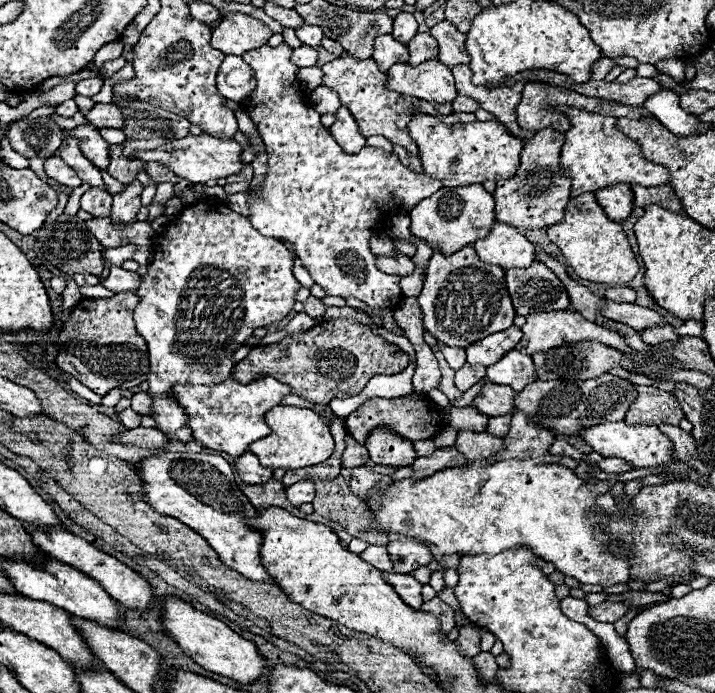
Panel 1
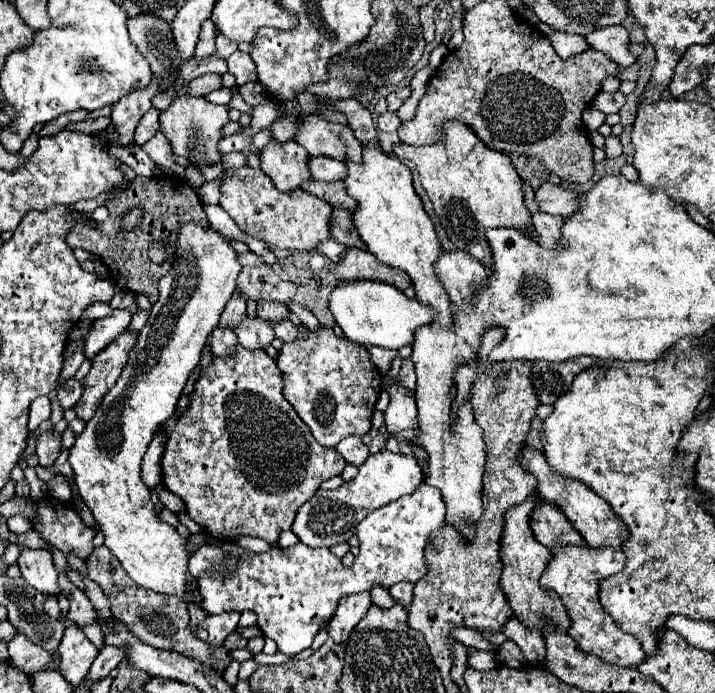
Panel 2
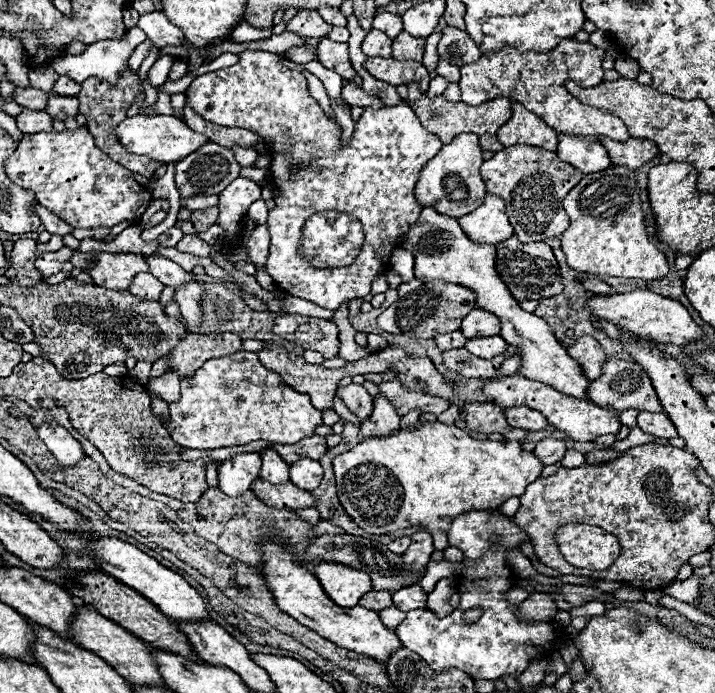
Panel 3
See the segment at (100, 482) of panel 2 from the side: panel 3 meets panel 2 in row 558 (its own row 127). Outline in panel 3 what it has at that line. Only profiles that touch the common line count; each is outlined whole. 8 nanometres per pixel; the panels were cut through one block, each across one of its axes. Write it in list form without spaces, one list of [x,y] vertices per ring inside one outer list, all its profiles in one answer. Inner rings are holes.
[[[132,116],[126,118],[118,124],[116,128],[116,136],[120,140],[122,146],[126,146],[128,152],[138,154],[138,156],[148,156],[156,162],[180,162],[184,160],[188,154],[196,152],[200,146],[204,146],[208,142],[208,136],[192,132],[180,118],[176,116]]]

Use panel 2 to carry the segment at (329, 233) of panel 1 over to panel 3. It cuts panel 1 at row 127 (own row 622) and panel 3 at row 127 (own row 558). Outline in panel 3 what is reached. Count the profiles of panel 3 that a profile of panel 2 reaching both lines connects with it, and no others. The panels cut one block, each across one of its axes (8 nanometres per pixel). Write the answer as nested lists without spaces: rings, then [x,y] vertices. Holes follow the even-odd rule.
[[[244,50],[238,54],[238,62],[230,68],[222,68],[216,72],[206,72],[198,76],[190,88],[188,88],[188,106],[202,116],[204,120],[228,126],[228,128],[246,128],[262,136],[270,146],[272,152],[272,164],[270,164],[270,178],[276,186],[274,202],[276,206],[268,212],[268,232],[270,232],[270,256],[266,262],[268,274],[274,278],[278,288],[286,290],[292,296],[304,298],[308,302],[314,302],[320,308],[336,312],[342,304],[350,302],[352,298],[362,298],[370,294],[372,282],[378,274],[386,270],[388,258],[394,248],[400,246],[400,236],[404,236],[420,216],[420,206],[414,198],[414,186],[420,178],[422,168],[432,160],[438,150],[442,148],[442,142],[438,136],[428,132],[406,100],[402,100],[398,106],[390,108],[364,108],[356,128],[354,136],[348,144],[342,144],[342,132],[334,120],[330,120],[320,104],[308,94],[306,78],[298,70],[290,70],[282,64],[280,54],[270,54],[262,50]],[[324,210],[340,210],[346,214],[352,214],[358,218],[364,226],[366,238],[362,244],[362,250],[350,266],[334,268],[334,270],[320,270],[312,268],[300,254],[300,230],[316,212]]]

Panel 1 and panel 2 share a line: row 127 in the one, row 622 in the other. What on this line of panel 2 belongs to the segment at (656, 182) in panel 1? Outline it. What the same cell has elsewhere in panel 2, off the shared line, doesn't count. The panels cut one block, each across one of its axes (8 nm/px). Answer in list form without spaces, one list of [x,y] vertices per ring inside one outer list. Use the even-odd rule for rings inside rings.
[[[558,546],[552,548],[552,558],[540,578],[540,586],[544,590],[554,590],[560,596],[572,620],[570,636],[586,654],[596,654],[604,662],[616,666],[634,668],[646,658],[640,642],[630,634],[622,632],[622,628],[608,616],[608,612],[598,600],[598,580],[620,572],[624,568],[624,562],[626,556],[618,548],[594,550],[592,546]]]

